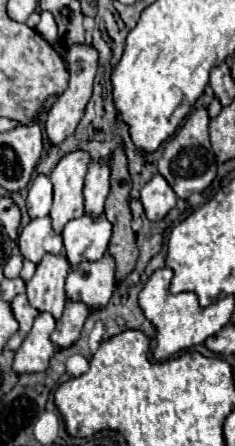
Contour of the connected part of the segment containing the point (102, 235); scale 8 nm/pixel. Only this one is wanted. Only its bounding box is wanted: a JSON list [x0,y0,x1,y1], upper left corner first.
[62,213,112,267]

